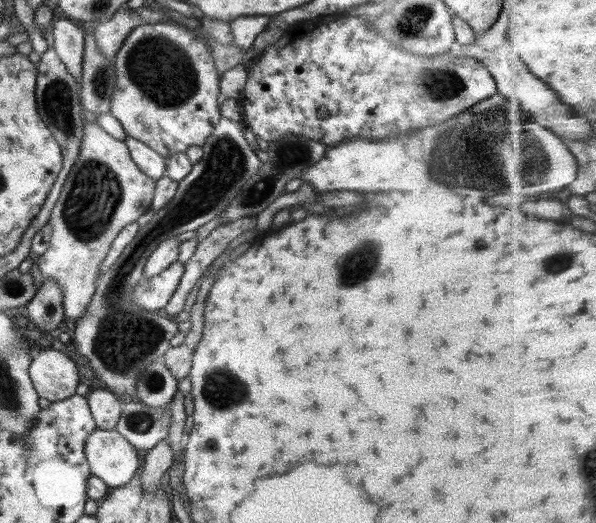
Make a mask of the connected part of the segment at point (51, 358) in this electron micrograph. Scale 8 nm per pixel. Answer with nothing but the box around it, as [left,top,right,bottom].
[29,348,80,402]

